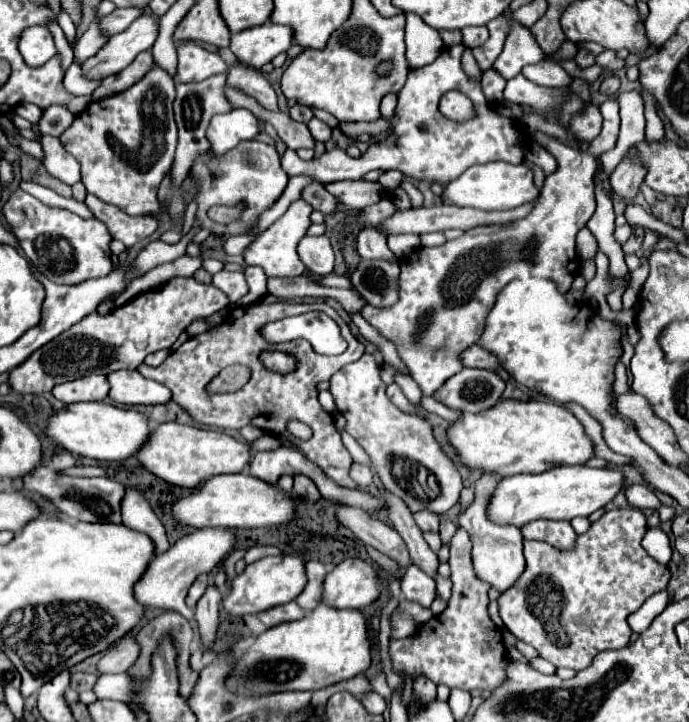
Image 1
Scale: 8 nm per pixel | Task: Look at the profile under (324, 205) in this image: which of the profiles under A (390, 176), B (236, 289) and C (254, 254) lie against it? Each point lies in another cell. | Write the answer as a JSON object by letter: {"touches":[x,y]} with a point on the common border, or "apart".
{"A":"apart","B":"apart","C":{"touches":[307,202]}}

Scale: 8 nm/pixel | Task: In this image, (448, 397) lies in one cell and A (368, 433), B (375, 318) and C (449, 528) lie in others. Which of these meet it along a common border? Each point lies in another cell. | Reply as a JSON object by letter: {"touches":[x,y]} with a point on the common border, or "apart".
{"A":"apart","B":{"touches":[446,380]},"C":"apart"}

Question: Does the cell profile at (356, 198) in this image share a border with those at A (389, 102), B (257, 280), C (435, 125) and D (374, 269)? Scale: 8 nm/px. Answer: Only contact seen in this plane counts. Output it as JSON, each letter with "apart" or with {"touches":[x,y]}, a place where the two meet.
{"A":"apart","B":"apart","C":{"touches":[343,180]},"D":"apart"}

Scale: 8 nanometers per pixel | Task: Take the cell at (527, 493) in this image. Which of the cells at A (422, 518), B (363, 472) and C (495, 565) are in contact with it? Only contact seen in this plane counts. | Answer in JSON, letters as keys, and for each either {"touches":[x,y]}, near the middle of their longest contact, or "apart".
{"A":"apart","B":"apart","C":{"touches":[490,518]}}

